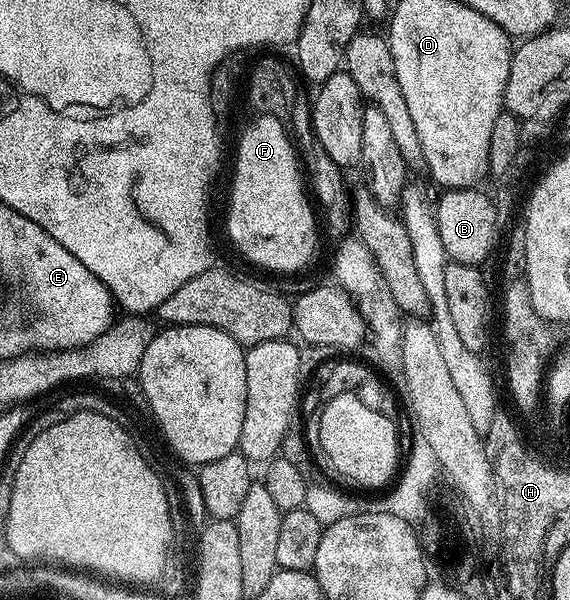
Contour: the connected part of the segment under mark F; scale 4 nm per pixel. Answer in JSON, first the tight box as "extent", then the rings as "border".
{"extent":[228,114,318,271],"border":[[[261,114],[255,118],[241,133],[236,147],[236,172],[232,175],[232,192],[228,195],[228,239],[256,267],[265,267],[268,271],[300,271],[316,251],[318,215],[306,190],[301,161],[285,120]]]}

